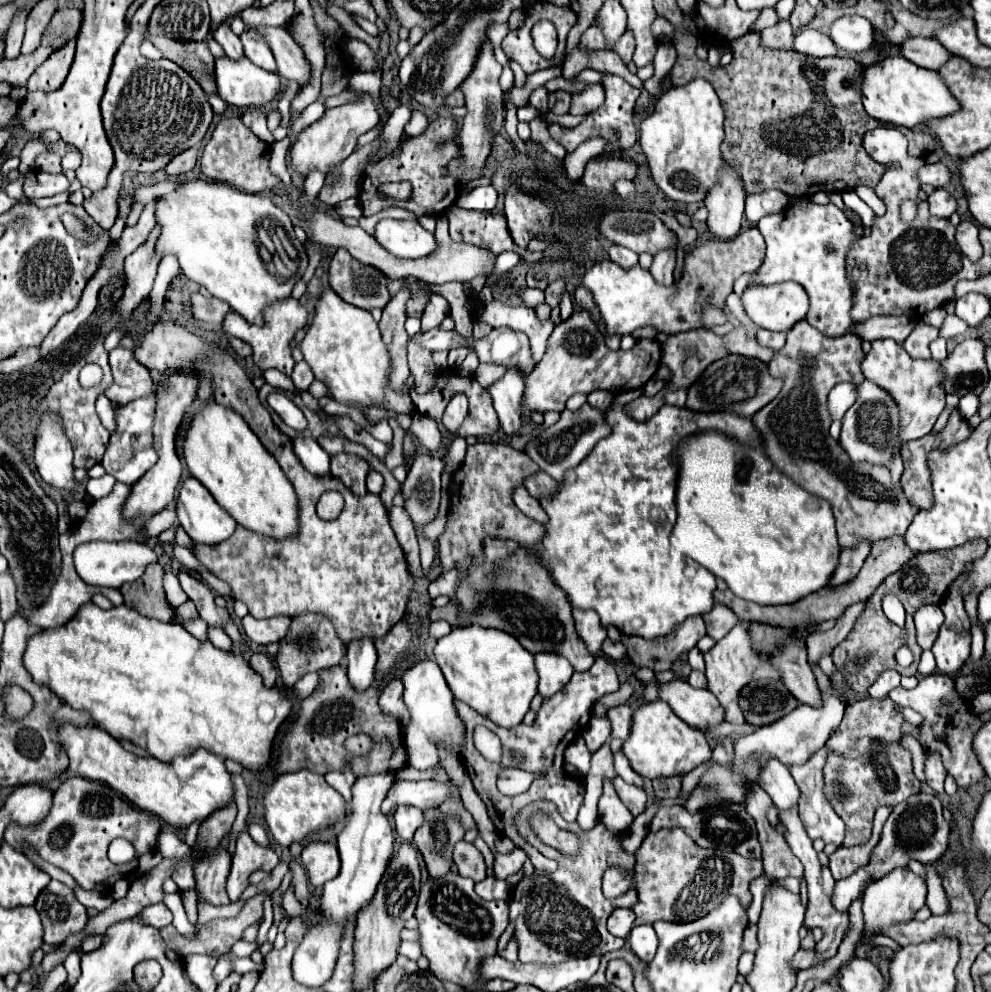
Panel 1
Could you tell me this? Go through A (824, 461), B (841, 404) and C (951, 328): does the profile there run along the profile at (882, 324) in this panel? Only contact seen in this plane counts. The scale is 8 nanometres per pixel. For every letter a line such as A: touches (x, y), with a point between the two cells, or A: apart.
A: touches (858, 336)
B: apart
C: apart

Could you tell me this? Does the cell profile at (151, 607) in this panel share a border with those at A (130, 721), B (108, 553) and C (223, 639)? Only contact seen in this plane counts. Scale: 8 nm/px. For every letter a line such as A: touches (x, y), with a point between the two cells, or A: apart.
A: touches (145, 615)
B: touches (139, 576)
C: apart

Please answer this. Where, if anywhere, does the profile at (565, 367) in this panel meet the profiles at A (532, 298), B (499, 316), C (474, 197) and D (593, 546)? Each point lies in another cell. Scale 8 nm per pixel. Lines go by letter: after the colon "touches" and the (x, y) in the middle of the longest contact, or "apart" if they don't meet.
A: apart
B: touches (546, 345)
C: apart
D: touches (628, 389)

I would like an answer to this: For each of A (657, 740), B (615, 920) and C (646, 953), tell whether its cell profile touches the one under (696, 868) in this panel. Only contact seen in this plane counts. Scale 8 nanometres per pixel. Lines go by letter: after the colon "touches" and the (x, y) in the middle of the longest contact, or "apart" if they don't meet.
A: apart
B: touches (634, 916)
C: touches (643, 924)

